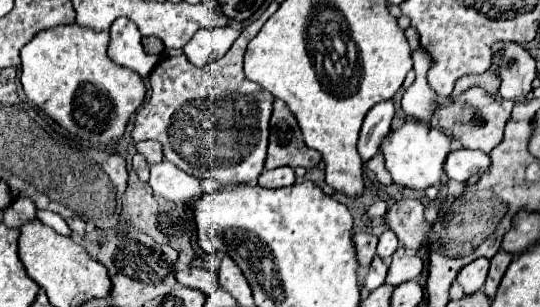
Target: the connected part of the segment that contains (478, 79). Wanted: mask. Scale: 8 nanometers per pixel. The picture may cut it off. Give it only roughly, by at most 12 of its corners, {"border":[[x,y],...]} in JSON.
{"border":[[495,53],[485,73],[461,77],[455,83],[449,101],[455,101],[463,91],[481,87],[497,95],[501,77],[497,67],[503,53]]}

